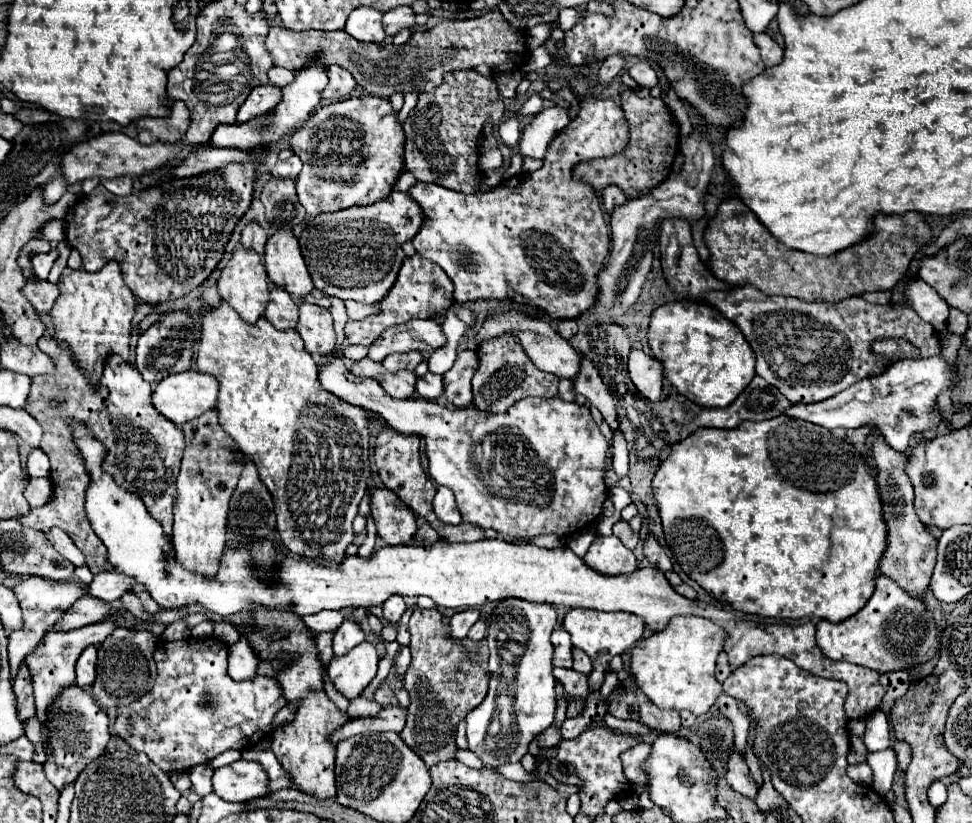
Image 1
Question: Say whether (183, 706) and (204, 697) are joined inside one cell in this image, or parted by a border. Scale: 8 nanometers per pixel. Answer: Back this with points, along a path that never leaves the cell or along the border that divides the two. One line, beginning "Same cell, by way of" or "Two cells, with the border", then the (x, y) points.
Same cell, by way of (189, 702)

